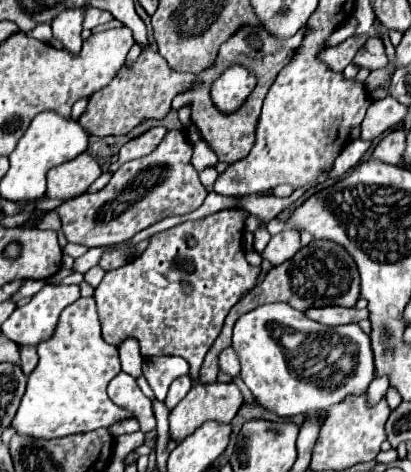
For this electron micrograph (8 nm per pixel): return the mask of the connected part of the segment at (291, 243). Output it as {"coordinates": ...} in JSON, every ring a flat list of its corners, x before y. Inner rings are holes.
{"coordinates":[[294,229,282,231,270,239,266,249,262,251,262,259,270,261,272,265,280,265,288,261,300,249,300,235]]}

